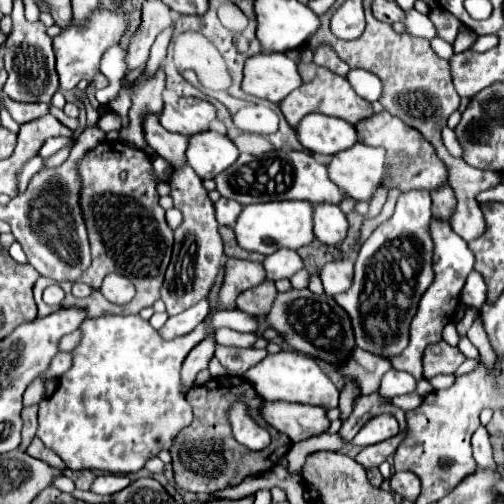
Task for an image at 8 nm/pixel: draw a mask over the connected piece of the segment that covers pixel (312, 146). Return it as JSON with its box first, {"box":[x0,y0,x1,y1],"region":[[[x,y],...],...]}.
{"box":[296,116,358,154],"region":[[[304,116],[296,126],[296,134],[300,134],[300,144],[316,154],[342,152],[344,148],[352,148],[358,142],[358,132],[352,124],[332,116]]]}

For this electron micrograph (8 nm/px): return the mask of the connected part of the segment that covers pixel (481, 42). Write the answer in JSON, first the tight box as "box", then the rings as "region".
{"box":[470,36,498,52],"region":[[[478,36],[470,50],[474,50],[474,52],[486,52],[486,50],[494,48],[496,44],[498,44],[498,38],[496,36]]]}

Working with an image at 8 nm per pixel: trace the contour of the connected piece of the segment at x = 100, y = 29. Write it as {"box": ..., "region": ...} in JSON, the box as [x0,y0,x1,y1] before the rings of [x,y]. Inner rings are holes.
{"box":[52,8,128,90],"region":[[[96,8],[84,24],[68,24],[52,43],[56,58],[55,68],[60,76],[60,90],[72,90],[80,80],[88,80],[90,84],[96,86],[96,89],[108,86],[108,79],[104,74],[100,74],[100,60],[108,48],[120,44],[126,28],[128,18],[120,10],[108,8]]]}

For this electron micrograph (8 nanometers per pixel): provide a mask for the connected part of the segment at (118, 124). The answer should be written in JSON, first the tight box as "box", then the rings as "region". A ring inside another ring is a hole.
{"box":[98,110,122,134],"region":[[[108,110],[108,112],[104,112],[104,114],[100,116],[98,128],[100,128],[104,134],[108,134],[108,132],[112,132],[112,130],[120,130],[120,128],[122,128],[122,120],[120,120],[120,116],[118,116],[114,110]]]}

